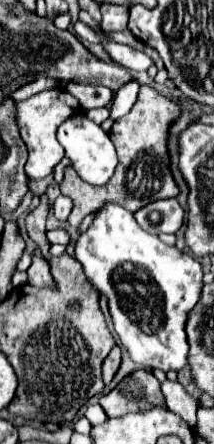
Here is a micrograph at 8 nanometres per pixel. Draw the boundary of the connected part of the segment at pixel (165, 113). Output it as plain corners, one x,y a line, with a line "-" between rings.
143,85
137,97
137,103
133,109
113,123
109,137
117,149
119,165
115,169
115,175
105,187
93,187
85,183
73,167
65,169
65,179
61,181
61,193
73,199
73,211
67,219
67,223
75,229
79,229
81,221
89,213
97,213
107,203
117,203
131,213
139,211
141,207
157,201
157,199
169,199
179,195
179,187
171,175
169,169
169,151
167,151
167,139
169,139
169,127
179,119
181,107
167,99
165,95
157,93
153,87

